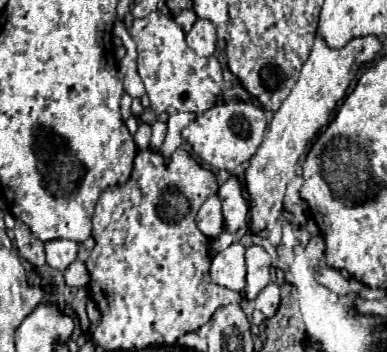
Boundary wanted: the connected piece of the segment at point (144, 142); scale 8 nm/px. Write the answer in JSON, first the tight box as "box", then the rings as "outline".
{"box":[134,124,150,150],"outline":[[[140,124],[136,134],[134,134],[134,144],[138,146],[138,150],[146,150],[148,148],[148,142],[150,142],[150,126],[146,124]]]}

